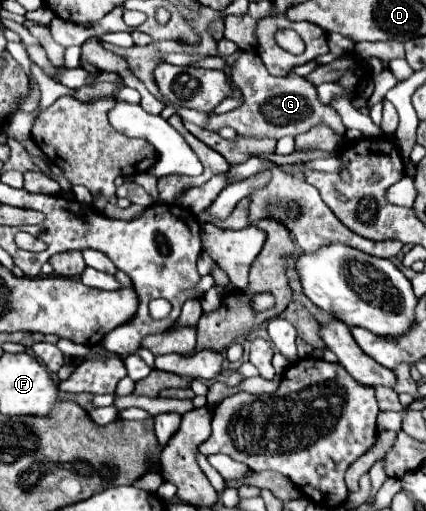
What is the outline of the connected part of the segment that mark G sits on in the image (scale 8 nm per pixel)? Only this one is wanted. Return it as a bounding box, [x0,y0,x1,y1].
[209,49,347,139]

